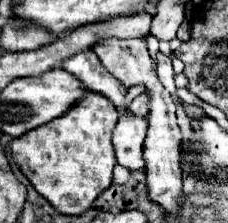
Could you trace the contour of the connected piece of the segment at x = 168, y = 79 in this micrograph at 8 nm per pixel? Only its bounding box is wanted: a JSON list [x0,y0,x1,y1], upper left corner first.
[156,54,176,94]

